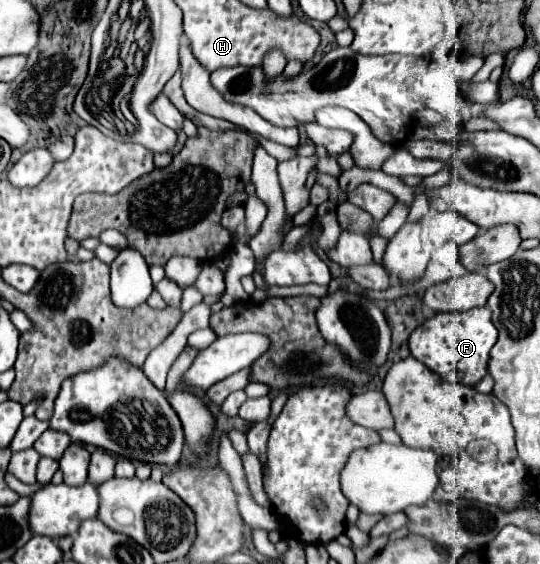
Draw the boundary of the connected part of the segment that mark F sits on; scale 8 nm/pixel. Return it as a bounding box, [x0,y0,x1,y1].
[409,307,497,387]

